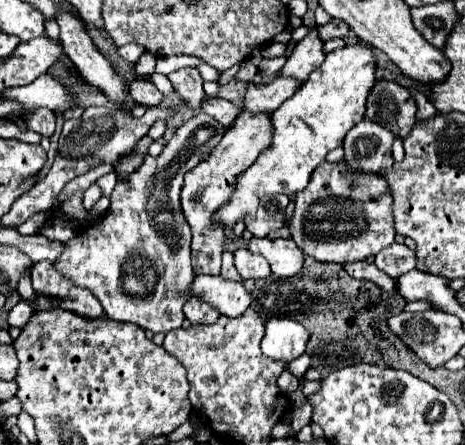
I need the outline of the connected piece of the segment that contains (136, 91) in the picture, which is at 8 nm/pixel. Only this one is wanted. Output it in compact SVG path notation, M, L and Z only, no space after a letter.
M135 78L129 84L129 94L141 106L157 106L163 100L163 94L157 92L157 88L153 86L153 82L151 80L141 80L141 78Z

